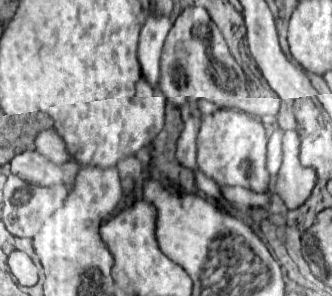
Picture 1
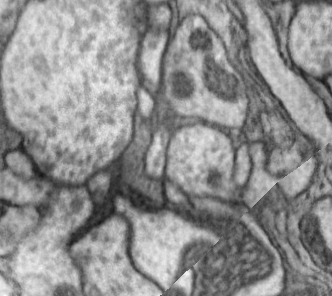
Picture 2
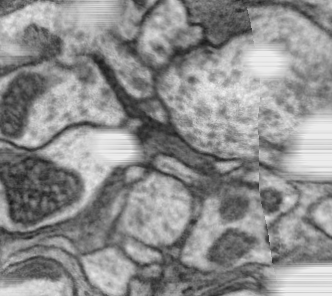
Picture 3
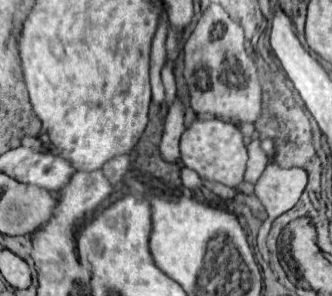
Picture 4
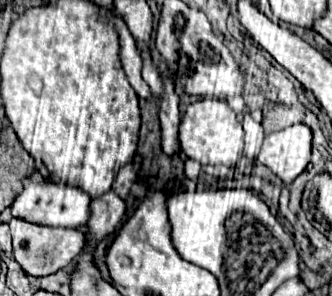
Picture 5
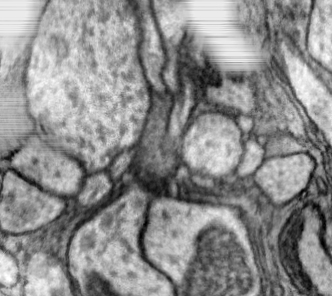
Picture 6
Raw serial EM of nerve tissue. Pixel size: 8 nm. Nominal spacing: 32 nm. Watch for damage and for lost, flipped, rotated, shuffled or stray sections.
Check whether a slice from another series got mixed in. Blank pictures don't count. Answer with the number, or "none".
none

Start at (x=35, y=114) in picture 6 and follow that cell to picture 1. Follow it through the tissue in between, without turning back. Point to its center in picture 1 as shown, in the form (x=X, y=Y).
(x=67, y=68)

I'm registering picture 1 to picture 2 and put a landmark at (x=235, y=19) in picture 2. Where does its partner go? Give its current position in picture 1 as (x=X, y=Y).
(x=236, y=11)

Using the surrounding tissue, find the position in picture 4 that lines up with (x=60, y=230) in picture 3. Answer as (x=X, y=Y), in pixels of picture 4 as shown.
(x=253, y=241)

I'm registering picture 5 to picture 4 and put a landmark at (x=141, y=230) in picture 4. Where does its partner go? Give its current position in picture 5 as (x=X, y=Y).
(x=159, y=232)

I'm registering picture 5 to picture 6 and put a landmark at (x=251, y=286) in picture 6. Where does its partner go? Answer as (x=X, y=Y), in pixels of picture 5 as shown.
(x=285, y=254)

